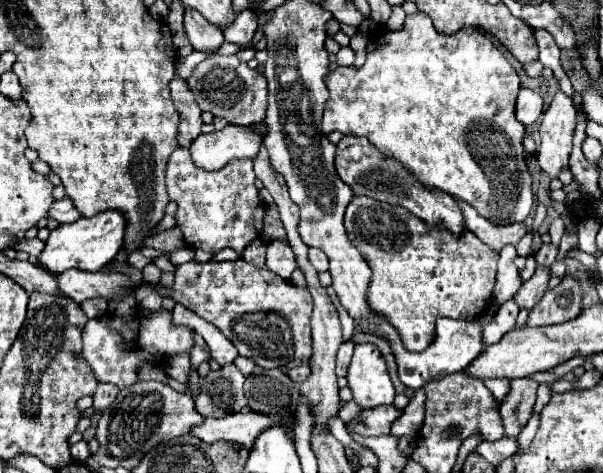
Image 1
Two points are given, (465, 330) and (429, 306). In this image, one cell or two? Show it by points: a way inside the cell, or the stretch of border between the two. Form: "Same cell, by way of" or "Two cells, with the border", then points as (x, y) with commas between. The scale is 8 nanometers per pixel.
Two cells, with the border (423, 350), (432, 345), (436, 335), (436, 322), (440, 318), (473, 320), (479, 318), (486, 310), (491, 308)

